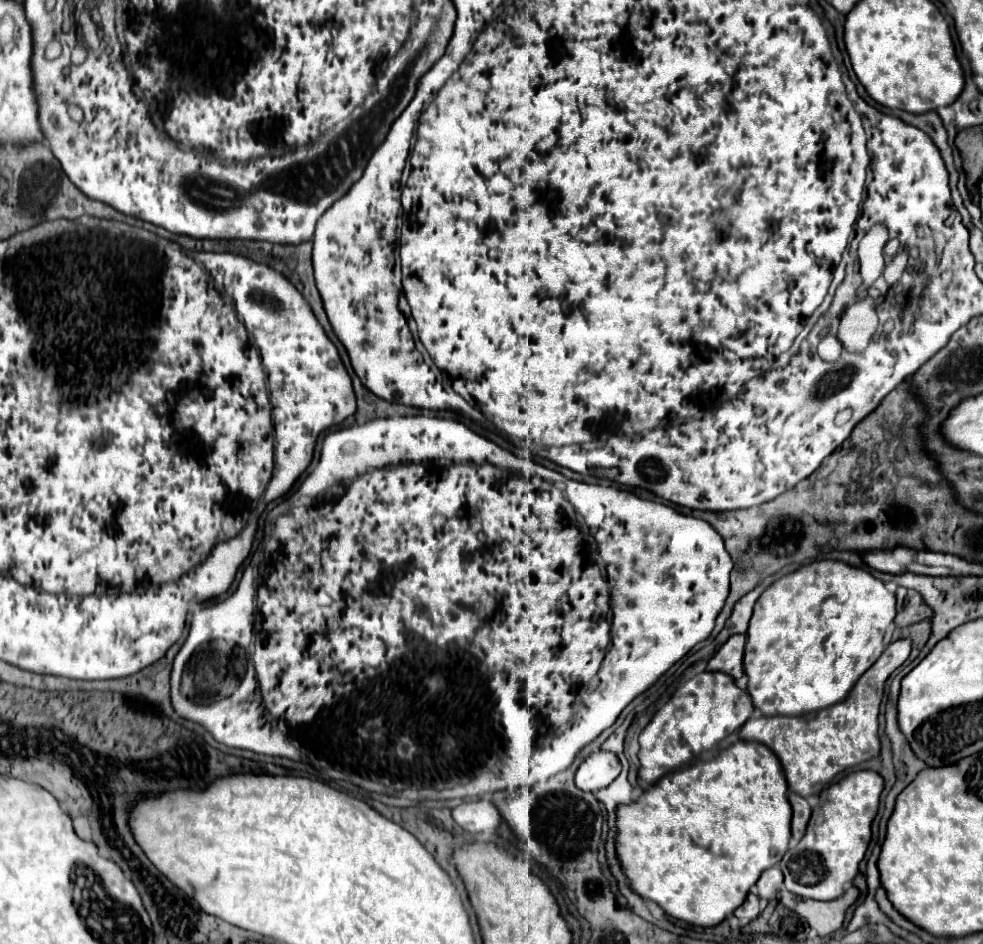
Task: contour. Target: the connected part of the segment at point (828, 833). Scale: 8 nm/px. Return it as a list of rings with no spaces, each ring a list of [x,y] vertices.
[[[860,770],[848,774],[820,794],[820,804],[812,810],[804,838],[794,850],[786,852],[780,862],[784,884],[792,894],[812,900],[836,900],[842,896],[844,884],[852,882],[864,860],[870,842],[870,826],[878,814],[882,790],[884,778],[878,772]]]

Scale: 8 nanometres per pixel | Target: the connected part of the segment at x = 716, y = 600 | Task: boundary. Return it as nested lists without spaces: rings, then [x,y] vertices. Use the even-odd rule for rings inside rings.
[[[432,416],[378,418],[362,426],[352,426],[352,428],[330,432],[324,438],[322,456],[320,456],[318,466],[302,482],[296,496],[298,498],[314,496],[314,498],[306,506],[290,508],[278,520],[277,517],[267,520],[264,532],[272,534],[276,521],[274,534],[260,546],[260,552],[256,554],[254,562],[244,570],[238,590],[228,600],[210,604],[194,614],[194,620],[190,622],[188,642],[180,648],[174,660],[174,666],[172,666],[172,678],[170,678],[172,706],[180,716],[202,724],[218,742],[226,746],[244,748],[244,750],[252,750],[252,752],[268,754],[268,756],[286,756],[292,760],[300,760],[300,752],[302,752],[302,758],[314,764],[318,762],[318,770],[326,772],[332,780],[348,780],[366,790],[374,790],[374,778],[382,782],[384,786],[394,788],[394,792],[386,792],[386,794],[396,794],[396,796],[400,796],[402,790],[420,790],[420,788],[446,790],[446,788],[454,788],[466,782],[480,780],[478,786],[472,784],[474,790],[470,790],[474,792],[470,796],[478,796],[482,792],[532,786],[540,778],[548,778],[548,776],[554,776],[566,770],[574,762],[582,746],[592,742],[592,738],[596,738],[602,730],[610,728],[616,722],[618,714],[638,694],[642,694],[648,686],[652,686],[676,660],[680,660],[686,652],[690,652],[698,642],[710,636],[710,632],[714,630],[716,616],[720,614],[726,602],[726,596],[728,596],[732,560],[724,548],[722,538],[716,536],[716,530],[708,522],[698,520],[694,516],[684,516],[668,504],[664,506],[658,502],[640,500],[638,496],[626,490],[568,480],[554,470],[548,470],[544,466],[538,466],[538,464],[532,464],[532,462],[526,462],[514,456],[512,452],[500,448],[498,444],[474,434],[470,428],[466,428],[464,424],[456,420],[444,420],[444,418],[432,418]],[[330,552],[334,554],[334,562],[320,562],[320,556],[326,556],[326,554],[330,556]],[[468,620],[480,620],[480,628],[476,628],[476,640],[472,640],[472,648],[476,648],[476,656],[472,656],[472,652],[468,652],[468,648],[460,644],[460,668],[456,668],[456,648],[452,648],[452,644],[456,644],[456,632],[464,632],[460,624],[468,624]],[[220,638],[224,640],[234,638],[238,646],[242,646],[244,650],[250,650],[252,658],[248,656],[248,660],[252,660],[254,670],[250,666],[248,672],[244,672],[244,680],[240,680],[240,686],[222,700],[206,702],[204,698],[202,702],[198,694],[182,696],[182,672],[184,672],[188,658],[202,642],[220,640]],[[496,668],[512,668],[512,674],[516,674],[516,678],[522,682],[524,696],[534,698],[534,706],[540,712],[548,712],[546,716],[548,718],[554,716],[554,720],[566,720],[568,728],[556,734],[550,746],[532,748],[524,754],[508,756],[506,736],[504,732],[500,732],[500,724],[498,724],[500,714],[496,714],[498,712],[496,708],[500,708],[500,696],[498,696],[500,684],[504,684],[496,680]],[[354,692],[360,692],[360,698],[358,696],[356,700],[346,698],[346,694],[354,694]],[[264,712],[268,718],[280,720],[284,722],[284,726],[292,726],[292,736],[296,736],[296,744],[300,750],[292,746],[288,738],[282,738],[274,732],[272,724],[264,718]]]

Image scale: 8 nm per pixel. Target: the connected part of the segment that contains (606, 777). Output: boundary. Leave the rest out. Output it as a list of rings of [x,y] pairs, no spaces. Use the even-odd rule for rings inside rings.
[[[592,752],[576,772],[576,786],[586,792],[598,792],[608,786],[622,770],[622,764],[614,752]]]

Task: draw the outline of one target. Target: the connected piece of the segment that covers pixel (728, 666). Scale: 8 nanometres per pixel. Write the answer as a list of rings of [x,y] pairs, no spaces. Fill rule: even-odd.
[[[736,634],[732,636],[716,654],[714,658],[708,662],[710,672],[724,672],[732,678],[742,678],[744,674],[744,666],[742,666],[742,658],[744,658],[744,644],[746,644],[746,636],[744,634]]]

